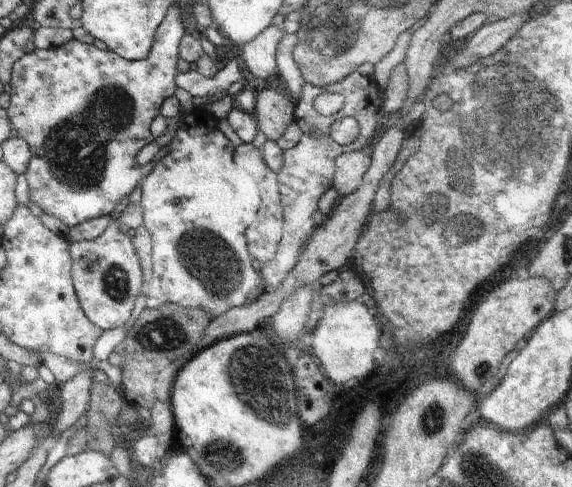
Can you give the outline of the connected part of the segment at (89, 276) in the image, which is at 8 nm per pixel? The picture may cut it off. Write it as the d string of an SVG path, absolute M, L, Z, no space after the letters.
M113 222L100 238L71 243L73 280L88 318L104 331L127 327L136 298L145 291L144 264L132 237Z

